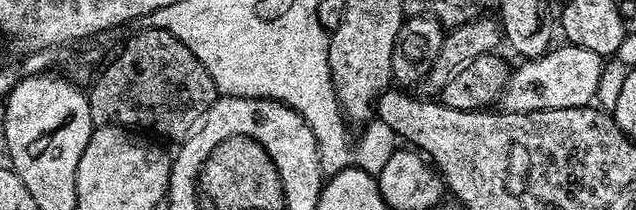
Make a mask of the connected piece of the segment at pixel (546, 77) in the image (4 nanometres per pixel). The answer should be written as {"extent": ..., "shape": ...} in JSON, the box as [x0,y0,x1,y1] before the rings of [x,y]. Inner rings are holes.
{"extent":[499,42,606,112],"shape":[[[565,42],[562,43],[562,48],[558,46],[550,47],[548,52],[543,55],[535,57],[533,60],[525,60],[521,62],[518,68],[514,67],[509,73],[509,80],[505,83],[505,93],[501,95],[499,104],[506,112],[538,112],[539,110],[555,110],[556,108],[583,108],[592,105],[597,98],[597,91],[599,90],[599,82],[601,75],[606,66],[606,61],[599,54],[595,54],[595,50],[583,50],[583,46],[575,46],[574,44]]]}

